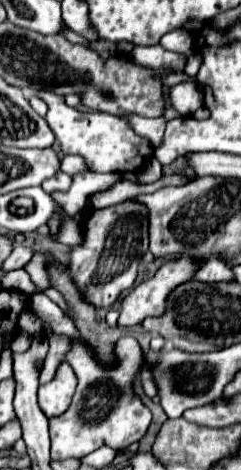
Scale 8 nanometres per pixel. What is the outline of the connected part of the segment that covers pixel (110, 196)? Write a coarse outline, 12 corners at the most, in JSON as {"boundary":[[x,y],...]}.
{"boundary":[[169,175],[147,185],[117,181],[93,195],[91,207],[115,205],[131,195],[150,194],[164,186],[185,185],[189,179]]}

